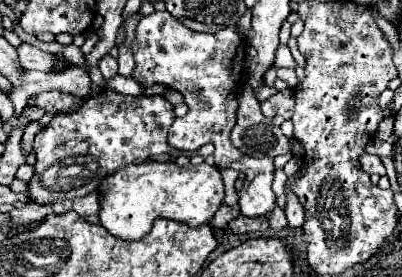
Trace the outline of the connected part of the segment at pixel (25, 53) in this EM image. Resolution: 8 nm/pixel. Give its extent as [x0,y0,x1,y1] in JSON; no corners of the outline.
[18,43,56,71]

